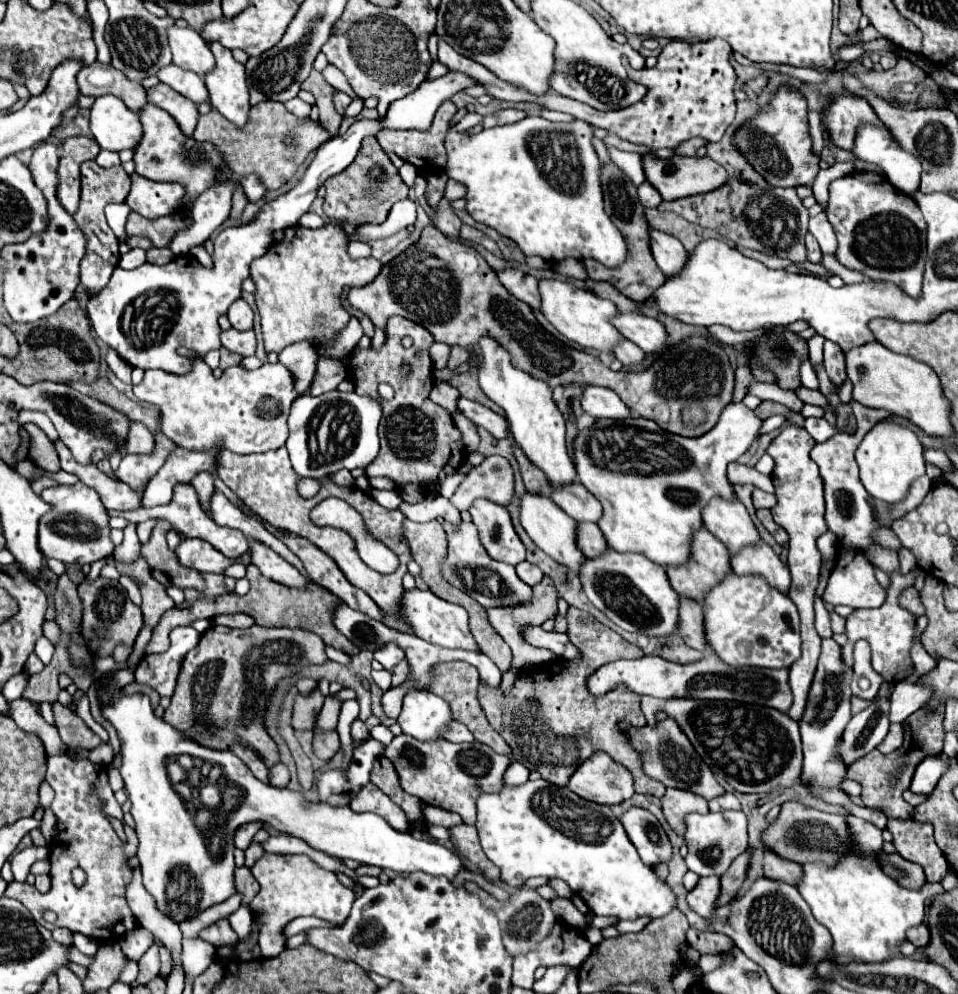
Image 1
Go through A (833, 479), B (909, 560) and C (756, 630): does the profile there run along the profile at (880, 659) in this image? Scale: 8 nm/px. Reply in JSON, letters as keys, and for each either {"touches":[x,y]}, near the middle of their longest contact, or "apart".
{"A":{"touches":[873,607]},"B":{"touches":[909,570]},"C":"apart"}

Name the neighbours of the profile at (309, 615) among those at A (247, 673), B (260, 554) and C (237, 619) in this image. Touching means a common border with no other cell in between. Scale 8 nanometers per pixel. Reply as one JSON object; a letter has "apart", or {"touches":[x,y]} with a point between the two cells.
{"A":{"touches":[294,627]},"B":{"touches":[274,580]},"C":{"touches":[237,612]}}

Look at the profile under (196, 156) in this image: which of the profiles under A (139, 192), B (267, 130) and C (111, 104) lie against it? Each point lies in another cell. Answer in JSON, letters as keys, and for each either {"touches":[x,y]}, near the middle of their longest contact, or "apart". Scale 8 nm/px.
{"A":{"touches":[165,181]},"B":{"touches":[213,145]},"C":{"touches":[141,131]}}

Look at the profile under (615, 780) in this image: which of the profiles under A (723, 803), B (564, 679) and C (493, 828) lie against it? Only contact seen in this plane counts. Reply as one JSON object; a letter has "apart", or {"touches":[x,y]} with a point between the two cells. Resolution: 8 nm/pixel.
{"A":"apart","B":{"touches":[614,760]},"C":{"touches":[585,798]}}

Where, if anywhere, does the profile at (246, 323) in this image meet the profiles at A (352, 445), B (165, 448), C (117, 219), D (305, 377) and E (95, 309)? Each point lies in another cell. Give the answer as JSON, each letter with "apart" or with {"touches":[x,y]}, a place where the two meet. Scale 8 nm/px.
{"A":"apart","B":"apart","C":"apart","D":"apart","E":{"touches":[231,304]}}

